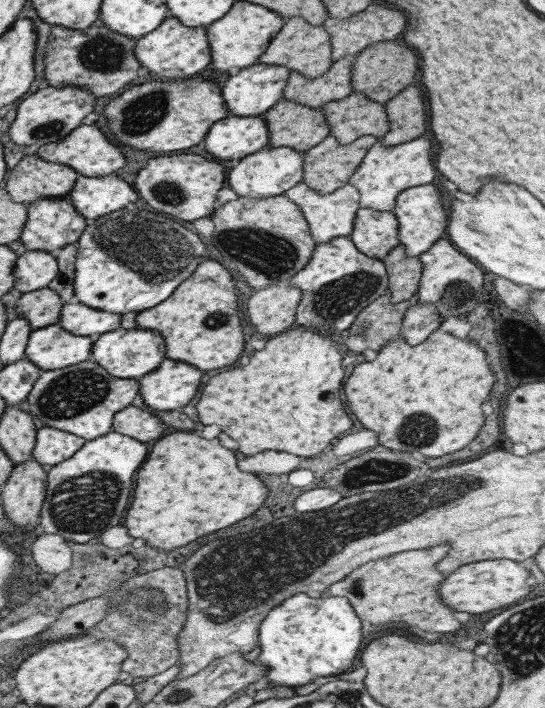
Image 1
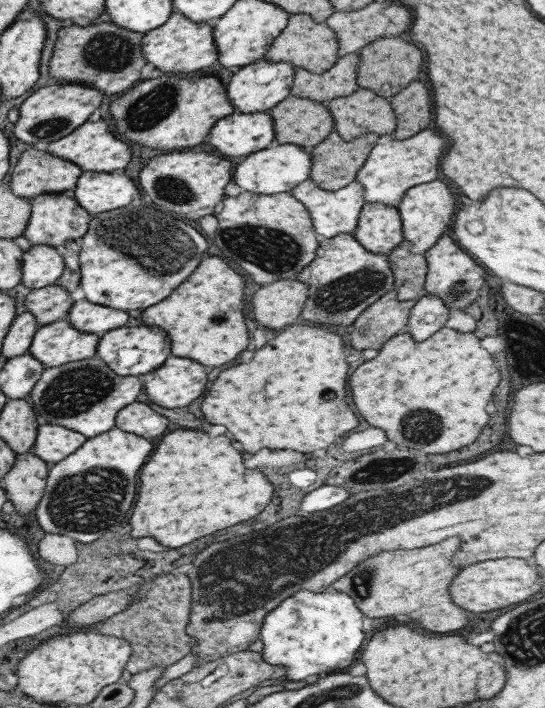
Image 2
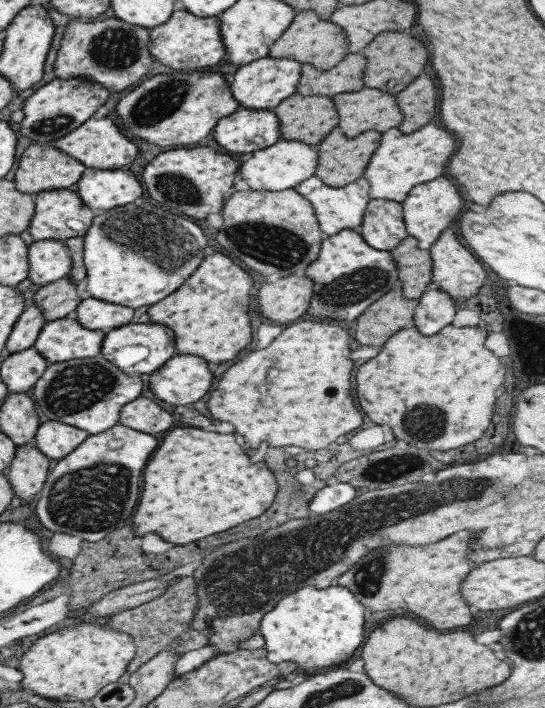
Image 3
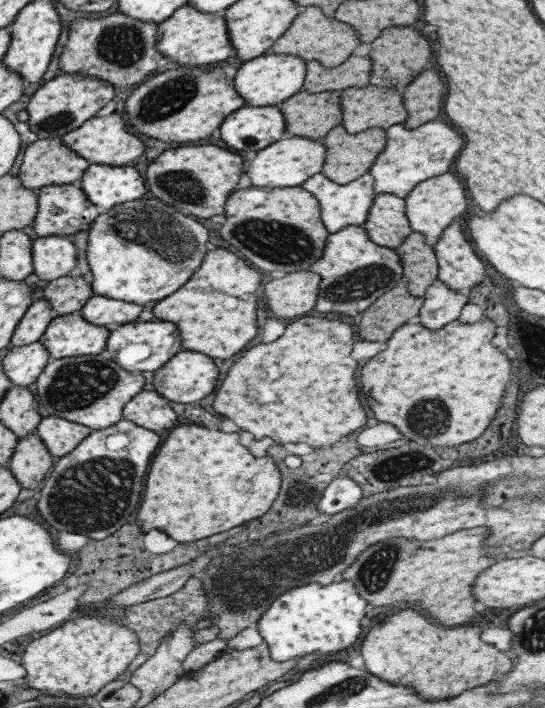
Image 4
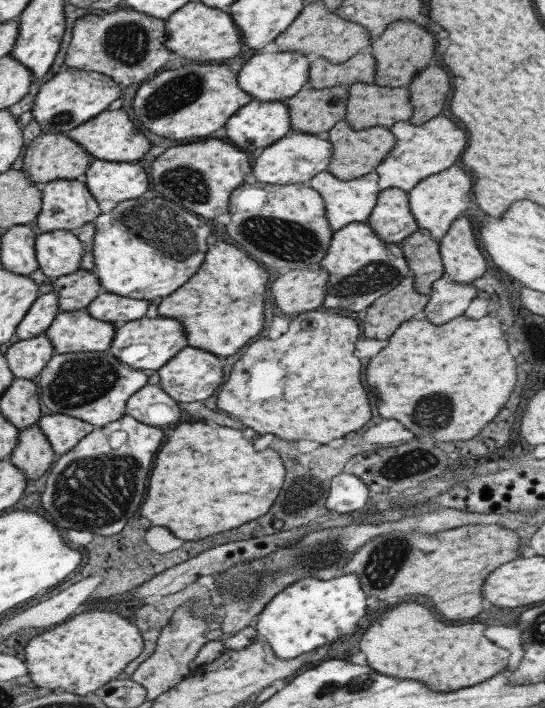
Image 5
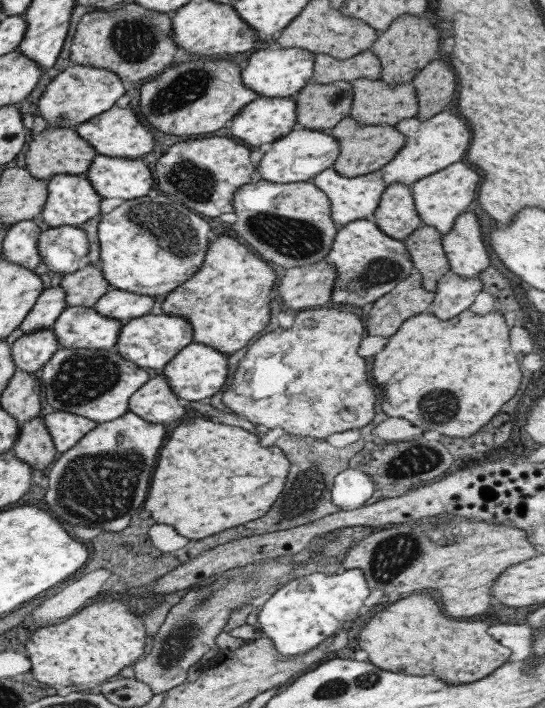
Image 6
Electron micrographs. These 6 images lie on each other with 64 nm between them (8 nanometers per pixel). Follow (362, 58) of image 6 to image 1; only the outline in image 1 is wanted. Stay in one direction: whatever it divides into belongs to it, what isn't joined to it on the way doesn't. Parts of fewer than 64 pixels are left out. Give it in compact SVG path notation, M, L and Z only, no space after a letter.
M353 56L338 58L319 77L309 78L297 71L290 71L282 100L321 109L327 102L345 98L352 93L350 78L353 59Z

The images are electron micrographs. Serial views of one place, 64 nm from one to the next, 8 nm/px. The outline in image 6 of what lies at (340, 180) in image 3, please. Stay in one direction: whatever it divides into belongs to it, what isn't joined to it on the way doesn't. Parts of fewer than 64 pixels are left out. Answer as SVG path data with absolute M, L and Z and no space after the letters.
M345 117L333 129L328 130L339 145L339 155L331 167L347 178L355 178L362 174L379 170L389 163L401 148L403 148L403 134L399 133L393 125L366 126L356 122L353 117Z

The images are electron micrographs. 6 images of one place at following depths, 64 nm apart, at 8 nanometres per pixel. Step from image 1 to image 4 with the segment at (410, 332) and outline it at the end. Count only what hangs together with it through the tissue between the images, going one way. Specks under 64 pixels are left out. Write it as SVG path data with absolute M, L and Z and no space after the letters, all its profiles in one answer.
M435 280L425 289L422 297L423 304L415 321L427 329L437 330L461 314L461 308L469 298L469 290L455 291Z

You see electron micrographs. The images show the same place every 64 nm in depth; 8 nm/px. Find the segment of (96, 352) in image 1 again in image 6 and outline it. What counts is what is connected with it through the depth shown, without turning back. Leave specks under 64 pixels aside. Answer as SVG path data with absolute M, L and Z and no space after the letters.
M144 314L143 316L129 319L121 326L117 334L117 342L113 349L119 356L133 362L134 366L143 368L159 368L167 364L184 346L191 344L191 325L187 319L177 316L161 314Z

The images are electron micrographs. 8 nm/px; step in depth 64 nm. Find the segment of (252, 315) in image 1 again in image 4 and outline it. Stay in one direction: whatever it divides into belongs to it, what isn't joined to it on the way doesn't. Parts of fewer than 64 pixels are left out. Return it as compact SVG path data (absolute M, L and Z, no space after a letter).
M309 270L287 273L267 282L262 289L269 316L289 322L315 306L319 275Z

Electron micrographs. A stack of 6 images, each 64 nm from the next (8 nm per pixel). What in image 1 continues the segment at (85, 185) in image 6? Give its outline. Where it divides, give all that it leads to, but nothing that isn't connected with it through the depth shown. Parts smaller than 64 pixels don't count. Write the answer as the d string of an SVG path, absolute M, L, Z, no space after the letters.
M66 197L37 199L26 204L25 209L27 220L23 224L18 241L23 243L27 251L42 250L51 253L55 249L76 243L88 223Z

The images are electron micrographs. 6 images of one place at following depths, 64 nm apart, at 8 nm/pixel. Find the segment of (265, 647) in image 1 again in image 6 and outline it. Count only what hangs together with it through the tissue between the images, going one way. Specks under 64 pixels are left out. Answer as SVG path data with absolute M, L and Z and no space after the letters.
M361 569L344 570L341 574L313 573L289 580L273 592L257 614L256 626L262 636L272 640L283 656L307 653L323 639L343 628L343 624L362 614L363 600L369 595Z

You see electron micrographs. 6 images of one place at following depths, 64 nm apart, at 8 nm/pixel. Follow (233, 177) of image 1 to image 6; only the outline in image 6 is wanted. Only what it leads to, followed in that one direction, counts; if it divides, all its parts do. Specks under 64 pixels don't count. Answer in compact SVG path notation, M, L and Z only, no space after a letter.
M296 127L280 139L274 140L271 148L263 154L255 171L260 178L269 182L290 183L309 181L335 163L339 155L339 145L328 131L322 132Z

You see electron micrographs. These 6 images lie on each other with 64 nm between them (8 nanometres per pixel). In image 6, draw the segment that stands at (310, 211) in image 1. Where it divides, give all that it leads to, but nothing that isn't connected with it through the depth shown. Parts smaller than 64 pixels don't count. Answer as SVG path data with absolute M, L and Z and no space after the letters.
M329 167L323 170L323 172L316 174L309 181L327 195L327 201L331 205L331 219L333 219L333 222L339 228L348 222L369 218L373 214L381 193L386 187L381 169L359 175L355 178L347 178L339 175L333 167Z

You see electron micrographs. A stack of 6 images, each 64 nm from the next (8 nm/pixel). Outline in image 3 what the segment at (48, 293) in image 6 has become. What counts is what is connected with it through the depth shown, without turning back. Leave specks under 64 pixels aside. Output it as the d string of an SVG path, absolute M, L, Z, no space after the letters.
M31 305L23 310L7 336L5 347L8 352L13 353L31 347L45 323L43 311L37 305Z

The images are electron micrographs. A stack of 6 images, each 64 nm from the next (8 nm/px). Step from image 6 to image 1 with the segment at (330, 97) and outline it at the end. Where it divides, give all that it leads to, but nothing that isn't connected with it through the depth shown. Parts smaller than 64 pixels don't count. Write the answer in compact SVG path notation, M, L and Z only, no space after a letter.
M279 100L263 112L269 134L268 148L287 146L303 153L323 141L330 131L320 108Z

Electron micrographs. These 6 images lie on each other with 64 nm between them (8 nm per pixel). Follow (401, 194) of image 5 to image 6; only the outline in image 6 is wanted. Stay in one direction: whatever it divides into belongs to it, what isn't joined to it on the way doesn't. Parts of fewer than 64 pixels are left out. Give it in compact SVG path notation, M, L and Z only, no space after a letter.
M398 182L385 187L369 218L381 232L400 241L424 226L415 212L410 186Z

